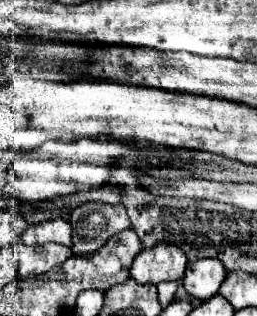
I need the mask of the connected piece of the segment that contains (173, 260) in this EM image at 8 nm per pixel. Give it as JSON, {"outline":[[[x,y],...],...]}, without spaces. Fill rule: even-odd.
{"outline":[[[156,243],[150,249],[142,249],[132,263],[130,275],[138,283],[180,281],[186,269],[186,255],[180,247],[170,243]]]}

